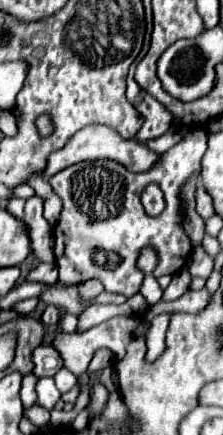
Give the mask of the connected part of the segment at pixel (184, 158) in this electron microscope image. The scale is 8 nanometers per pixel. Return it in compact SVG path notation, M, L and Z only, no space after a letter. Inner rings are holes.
M198 128L190 130L182 142L164 152L150 172L134 174L118 162L94 160L78 162L52 176L50 186L62 198L60 220L54 228L54 256L60 280L64 284L72 284L74 270L80 274L80 282L100 280L106 292L118 292L130 298L140 290L144 280L136 260L140 256L140 248L148 246L158 254L158 264L152 272L154 278L178 272L192 250L190 240L180 226L180 186L190 174L201 172L204 152L206 132ZM150 182L160 186L166 202L166 208L156 218L150 218L140 204L140 192Z

